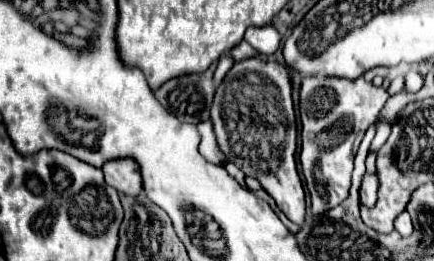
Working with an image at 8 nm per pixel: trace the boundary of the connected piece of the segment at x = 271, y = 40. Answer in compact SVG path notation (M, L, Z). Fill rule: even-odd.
M273 24L263 26L263 28L249 28L245 32L245 40L259 52L259 54L273 54L279 48L281 42L281 34L275 30Z

